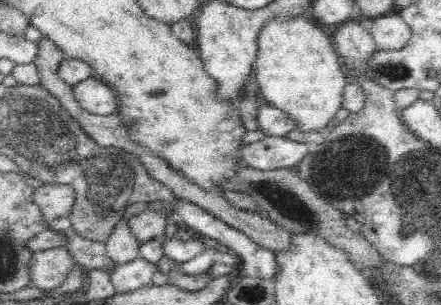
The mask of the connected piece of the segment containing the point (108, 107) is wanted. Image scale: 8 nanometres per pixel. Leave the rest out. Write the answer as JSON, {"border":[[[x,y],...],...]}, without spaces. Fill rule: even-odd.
{"border":[[[93,77],[73,86],[73,95],[81,108],[101,116],[118,111],[115,92],[103,80]]]}

